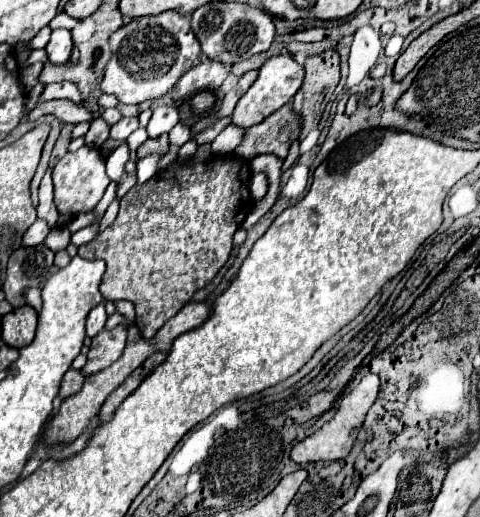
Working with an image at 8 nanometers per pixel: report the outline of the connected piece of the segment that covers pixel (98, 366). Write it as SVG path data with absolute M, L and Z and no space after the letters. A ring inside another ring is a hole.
M115 326L113 330L103 328L101 334L93 336L93 340L86 336L83 344L89 347L89 352L87 352L87 362L81 368L81 374L89 376L89 374L99 372L99 370L107 368L109 364L113 364L125 348L125 338L127 338L125 326Z

